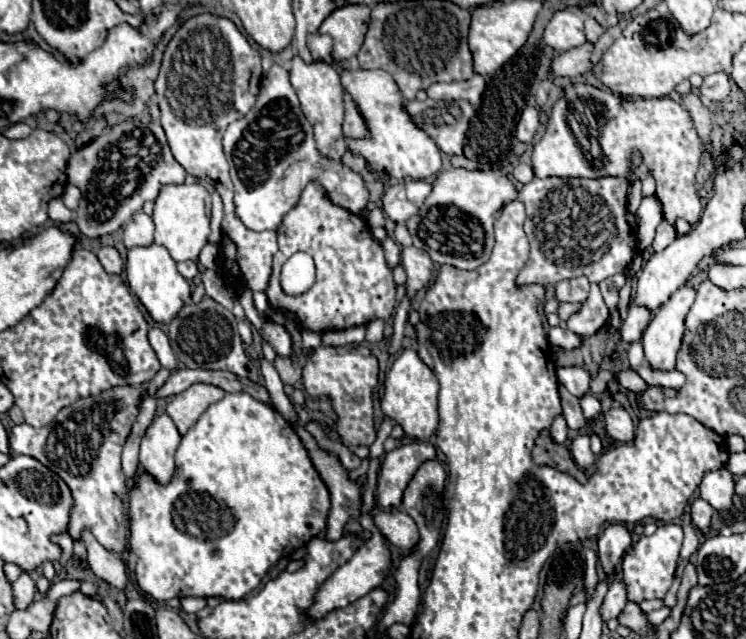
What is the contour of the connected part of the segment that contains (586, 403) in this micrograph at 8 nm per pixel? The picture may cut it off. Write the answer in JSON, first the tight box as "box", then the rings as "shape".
{"box":[580,394,600,420],"shape":[[[586,394],[586,396],[582,396],[582,398],[580,398],[580,404],[582,404],[584,416],[586,416],[588,420],[592,420],[592,418],[596,418],[596,416],[600,414],[600,402],[598,402],[598,398],[596,398],[596,396]]]}

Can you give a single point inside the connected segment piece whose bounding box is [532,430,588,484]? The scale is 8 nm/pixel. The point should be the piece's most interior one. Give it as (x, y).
(546, 451)

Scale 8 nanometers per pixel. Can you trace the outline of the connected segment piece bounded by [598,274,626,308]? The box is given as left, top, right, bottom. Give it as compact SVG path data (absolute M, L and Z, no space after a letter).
M616 274L616 276L606 278L606 280L602 280L602 282L598 284L608 308L614 308L614 306L618 304L618 292L620 292L620 288L622 288L624 284L626 284L626 274Z

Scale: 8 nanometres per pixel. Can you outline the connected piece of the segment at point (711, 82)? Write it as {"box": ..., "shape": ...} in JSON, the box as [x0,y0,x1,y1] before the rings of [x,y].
{"box":[700,72,730,102],"shape":[[[716,72],[716,74],[706,76],[704,84],[700,88],[700,94],[712,102],[724,100],[728,96],[728,92],[730,92],[730,76],[726,72]]]}

